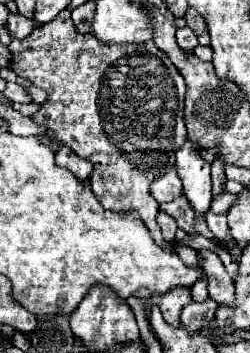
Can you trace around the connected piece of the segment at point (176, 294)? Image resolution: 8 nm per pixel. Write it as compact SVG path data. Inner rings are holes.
M175 287L167 293L159 293L159 295L153 295L149 301L147 301L147 309L151 305L157 305L165 317L167 323L171 325L179 325L179 315L181 315L181 309L191 303L191 287Z

